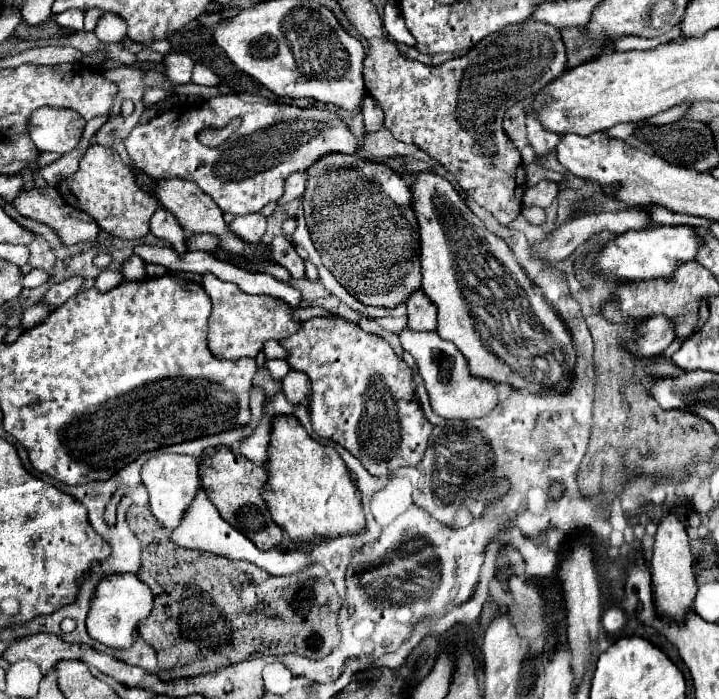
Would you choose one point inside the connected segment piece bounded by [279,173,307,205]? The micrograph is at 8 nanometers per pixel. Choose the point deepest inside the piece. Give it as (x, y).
(294, 186)

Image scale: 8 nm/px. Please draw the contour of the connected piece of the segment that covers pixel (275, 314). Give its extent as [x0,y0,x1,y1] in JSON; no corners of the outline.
[201,273,301,359]

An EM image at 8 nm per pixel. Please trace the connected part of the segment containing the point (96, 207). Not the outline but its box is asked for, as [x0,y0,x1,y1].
[59,145,159,239]

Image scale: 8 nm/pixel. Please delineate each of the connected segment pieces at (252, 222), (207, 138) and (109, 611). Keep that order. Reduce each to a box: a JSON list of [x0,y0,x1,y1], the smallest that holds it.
[[229,213,267,243],[199,119,239,145],[87,575,153,649]]

